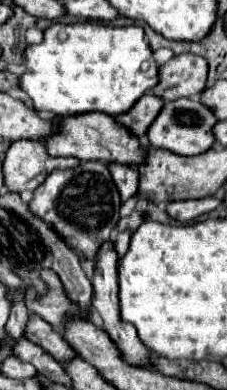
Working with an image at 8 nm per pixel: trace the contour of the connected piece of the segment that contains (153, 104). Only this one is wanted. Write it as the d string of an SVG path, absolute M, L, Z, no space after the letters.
M145 93L145 97L141 97L141 101L137 101L137 105L133 105L133 109L129 109L129 113L123 113L121 117L117 117L117 123L129 125L129 129L133 129L133 133L137 133L137 137L141 137L147 133L149 125L159 115L161 107L163 107L163 101L159 97Z

